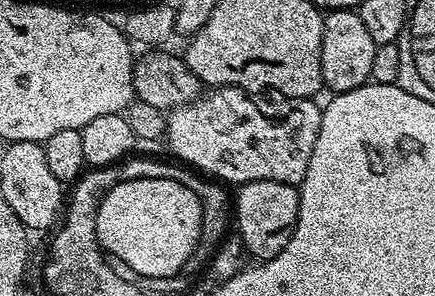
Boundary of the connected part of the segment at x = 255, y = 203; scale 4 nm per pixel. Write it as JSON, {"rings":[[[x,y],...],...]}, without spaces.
{"rings":[[[253,181],[242,184],[238,191],[239,196],[236,194],[233,199],[233,223],[236,228],[239,226],[237,234],[248,256],[255,261],[277,257],[289,245],[289,237],[293,237],[297,225],[298,186],[281,181]]]}

